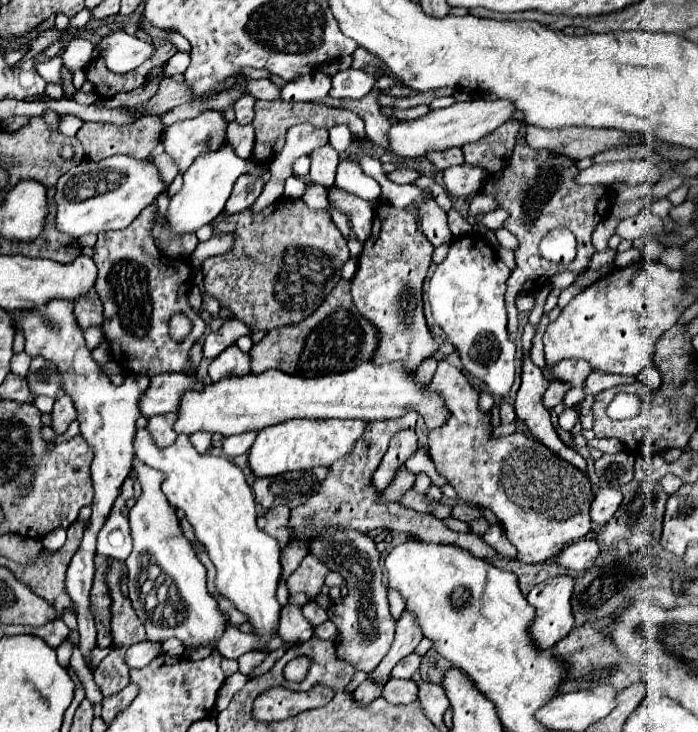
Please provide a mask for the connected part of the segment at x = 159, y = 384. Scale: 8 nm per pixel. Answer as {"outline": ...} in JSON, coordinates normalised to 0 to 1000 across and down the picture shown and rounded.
{"outline":[[[262,508],[225,511],[222,516],[216,516],[216,527],[211,530],[211,538],[205,538],[202,566],[216,571],[222,566],[254,563],[265,536],[271,533],[288,536],[291,530],[294,522],[274,511],[262,511]]]}

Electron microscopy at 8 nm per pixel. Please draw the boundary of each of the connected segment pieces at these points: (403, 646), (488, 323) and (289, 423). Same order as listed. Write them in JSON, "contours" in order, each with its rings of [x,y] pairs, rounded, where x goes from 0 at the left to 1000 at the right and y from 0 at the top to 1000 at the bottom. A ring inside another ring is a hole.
{"contours":[[[[580,833],[580,836],[574,839],[572,850],[569,850],[566,877],[563,877],[557,893],[554,893],[554,896],[546,902],[546,907],[534,915],[534,923],[537,923],[540,929],[546,929],[546,932],[554,932],[554,929],[560,926],[563,910],[566,910],[574,899],[586,896],[586,893],[595,888],[595,883],[600,880],[603,872],[606,872],[606,863],[603,863],[603,855],[600,855],[597,847],[595,847],[595,839],[589,839],[586,833]]],[[[675,320],[646,331],[643,347],[617,377],[612,399],[620,434],[655,475],[663,500],[701,525],[709,541],[729,541],[738,516],[738,470],[726,462],[726,423],[721,413],[729,374],[732,369],[712,350],[709,339],[695,325]],[[672,413],[683,413],[683,421],[675,421]]],[[[420,571],[377,585],[357,615],[357,637],[365,650],[397,650],[448,637],[474,637],[480,628],[506,617],[511,601],[526,587],[523,574],[440,574]]]]}

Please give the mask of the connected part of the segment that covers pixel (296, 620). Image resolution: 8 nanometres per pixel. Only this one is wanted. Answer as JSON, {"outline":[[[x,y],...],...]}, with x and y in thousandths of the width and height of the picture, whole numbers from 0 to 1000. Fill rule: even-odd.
{"outline":[[[411,825],[403,833],[403,850],[400,850],[400,869],[414,880],[431,880],[440,877],[448,866],[448,855],[434,844],[431,831]]]}

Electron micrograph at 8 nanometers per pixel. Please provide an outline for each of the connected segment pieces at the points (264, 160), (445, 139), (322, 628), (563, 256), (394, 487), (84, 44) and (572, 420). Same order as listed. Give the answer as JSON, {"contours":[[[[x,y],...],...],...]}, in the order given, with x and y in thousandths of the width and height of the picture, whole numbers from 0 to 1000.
{"contours":[[[[368,137],[365,142],[365,161],[362,161],[362,175],[365,175],[365,199],[360,208],[357,221],[360,224],[385,224],[394,219],[394,213],[403,208],[405,197],[408,197],[408,183],[417,172],[423,169],[434,169],[434,167],[446,167],[454,169],[457,175],[477,175],[483,169],[497,169],[503,183],[514,191],[523,189],[523,178],[520,178],[520,164],[500,150],[489,150],[489,148],[471,148],[466,142],[448,142],[448,139],[408,139],[408,137]]],[[[686,134],[686,137],[675,137],[675,139],[655,139],[643,148],[617,150],[606,161],[566,169],[557,178],[560,205],[566,208],[569,216],[597,216],[597,213],[609,213],[615,205],[638,205],[646,199],[660,202],[663,197],[681,194],[681,191],[692,189],[695,183],[706,180],[712,172],[726,167],[738,150],[741,150],[738,142],[726,134],[712,134],[712,137]]],[[[463,850],[457,855],[451,855],[451,866],[460,872],[460,874],[480,874],[486,869],[486,861],[477,850]]],[[[809,311],[789,314],[772,333],[772,347],[789,358],[818,358],[824,352],[824,325]]],[[[580,639],[572,642],[572,653],[566,653],[566,658],[560,658],[560,664],[554,669],[549,669],[549,675],[543,678],[543,686],[572,686],[577,680],[577,675],[592,664],[595,650],[586,648]]],[[[107,49],[90,66],[87,79],[90,79],[90,87],[105,98],[105,117],[116,120],[125,101],[125,90],[136,79],[136,63],[128,55]]],[[[821,555],[821,557],[809,557],[804,566],[801,566],[801,582],[807,585],[807,587],[818,587],[824,579],[827,579],[827,574],[830,574],[830,566],[827,566],[827,557]]]]}

